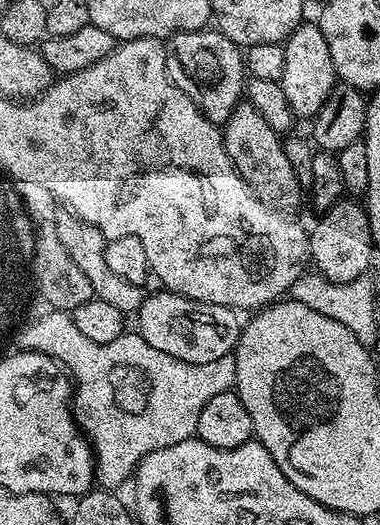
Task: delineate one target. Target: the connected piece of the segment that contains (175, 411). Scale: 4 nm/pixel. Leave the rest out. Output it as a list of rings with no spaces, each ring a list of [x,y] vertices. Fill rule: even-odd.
[[[56,310],[50,318],[55,322],[55,332],[29,332],[33,338],[31,344],[39,344],[40,348],[50,350],[51,358],[58,360],[69,371],[73,383],[73,413],[79,429],[91,443],[95,456],[95,476],[100,487],[119,488],[115,486],[121,485],[126,478],[128,481],[139,467],[140,460],[149,456],[149,452],[196,437],[201,408],[205,408],[217,392],[225,392],[235,385],[235,359],[231,354],[207,364],[191,364],[161,352],[154,341],[138,332],[124,332],[117,336],[117,340],[109,340],[109,344],[93,344],[93,340],[77,332],[77,324],[73,324],[68,311]]]

